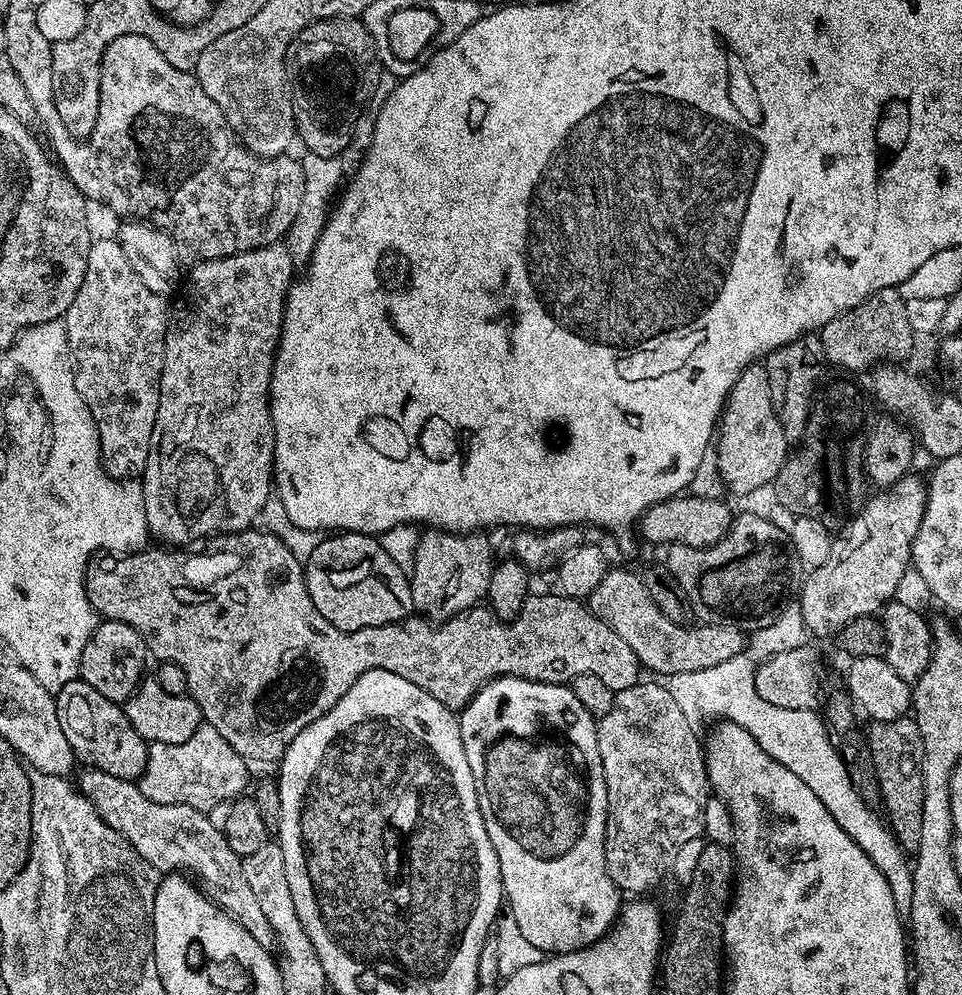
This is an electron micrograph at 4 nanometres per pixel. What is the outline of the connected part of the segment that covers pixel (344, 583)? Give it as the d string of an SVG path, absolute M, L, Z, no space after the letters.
M337 532L325 535L312 548L308 560L303 561L306 590L310 590L310 598L314 606L318 606L318 614L326 618L338 630L353 632L370 626L386 626L397 624L399 620L407 620L413 615L412 581L409 573L401 570L398 562L382 550L379 539L361 532Z

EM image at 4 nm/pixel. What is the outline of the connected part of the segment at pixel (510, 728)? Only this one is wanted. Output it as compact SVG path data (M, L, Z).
M497 676L496 679L488 681L472 695L472 700L459 713L458 719L462 746L466 750L466 762L470 762L470 774L474 774L478 806L486 822L486 834L490 834L490 842L494 842L494 850L498 854L506 906L514 914L523 936L546 954L576 952L600 940L609 928L615 925L616 918L622 911L622 893L616 887L614 878L610 878L606 870L604 835L608 817L608 799L606 778L602 774L602 758L598 754L597 721L586 707L582 706L568 684L543 684L537 680L524 680L522 676Z

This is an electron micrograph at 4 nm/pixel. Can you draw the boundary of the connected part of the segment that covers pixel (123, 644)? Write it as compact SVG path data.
M101 619L90 634L90 642L80 655L79 679L85 680L98 694L117 702L123 702L136 691L144 672L144 659L149 659L150 653L144 647L138 630L126 626L121 620Z

